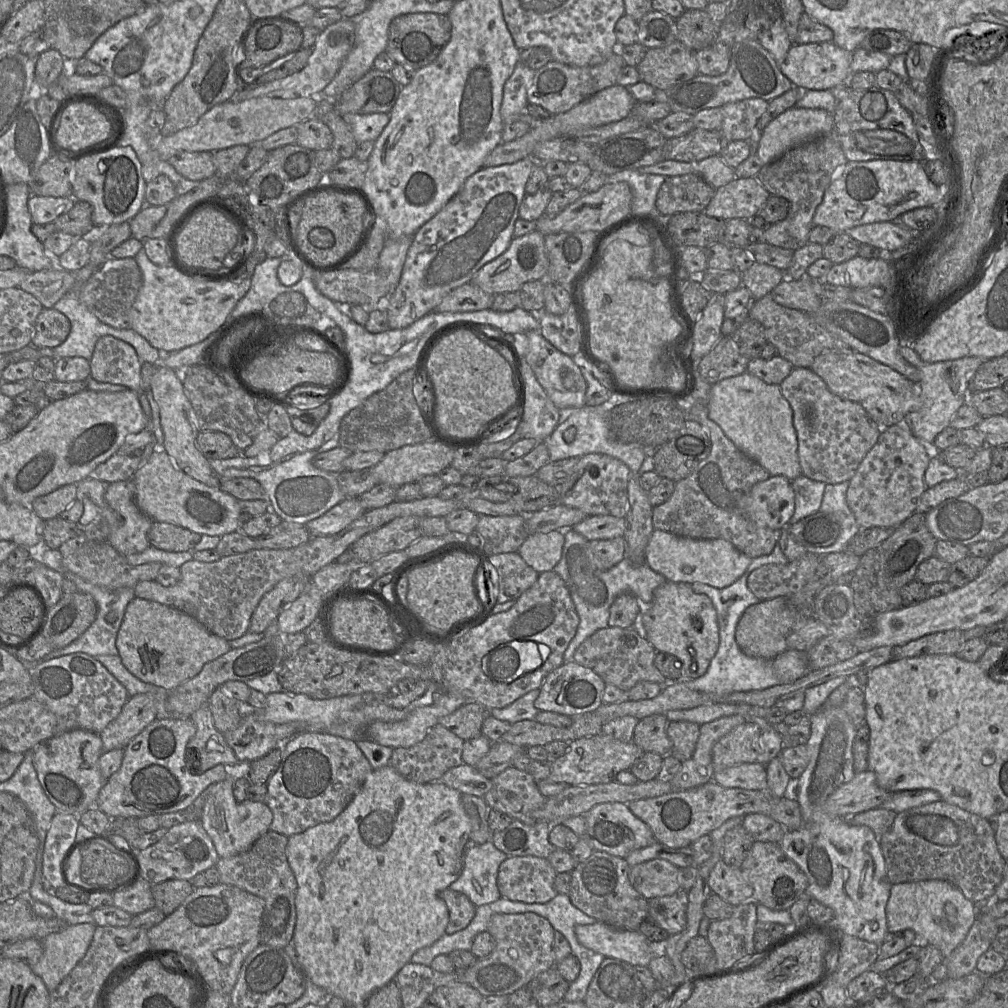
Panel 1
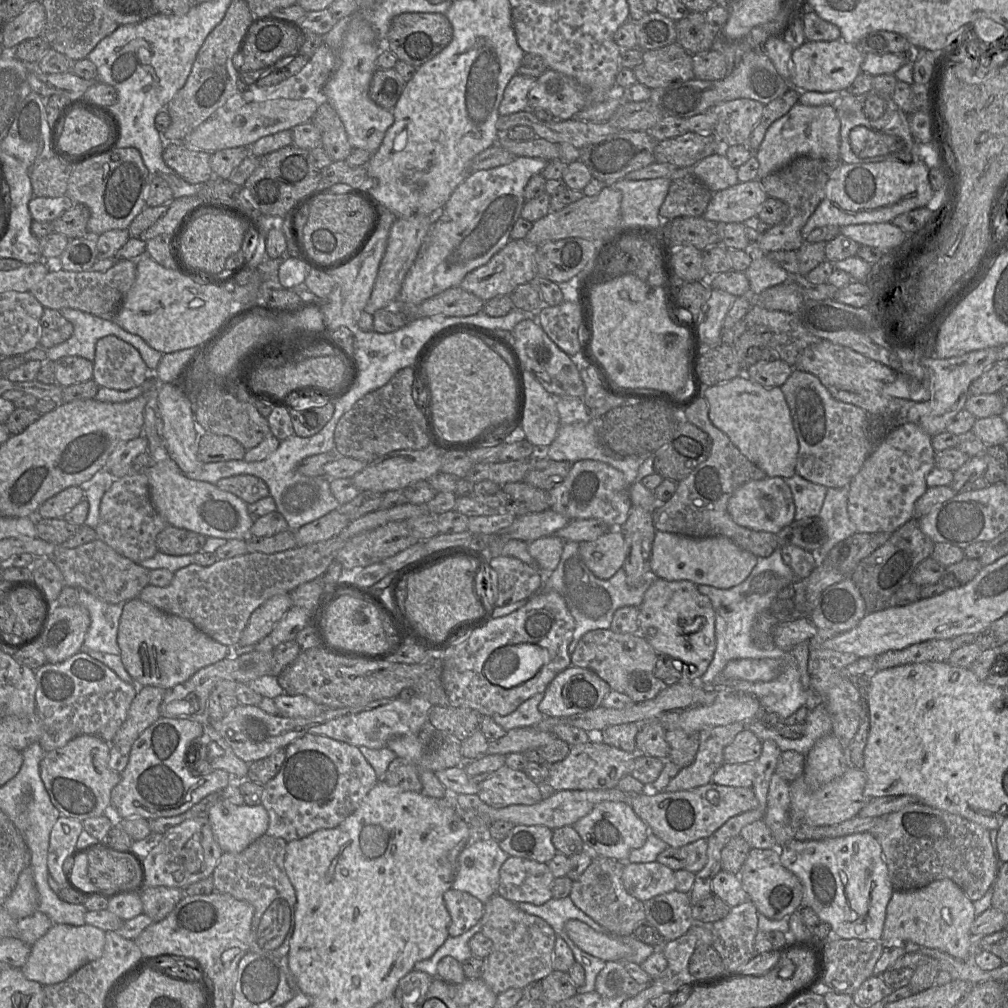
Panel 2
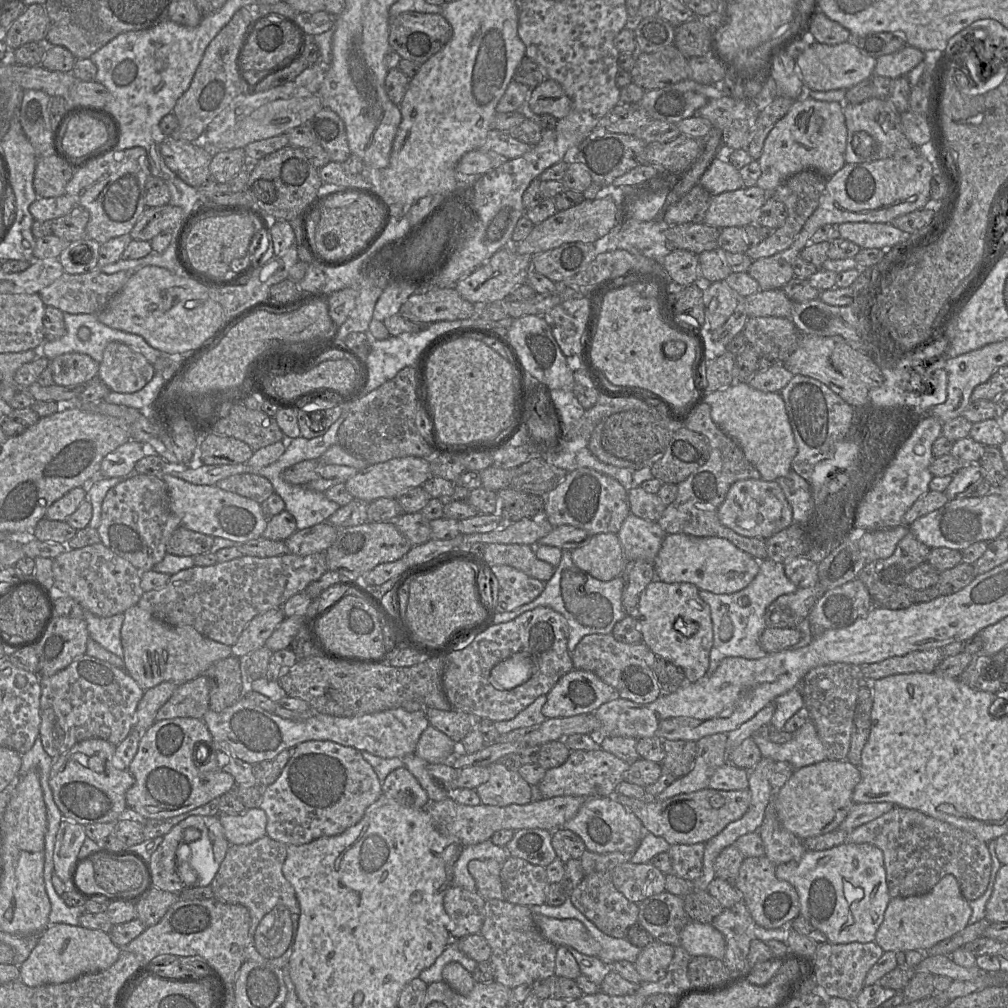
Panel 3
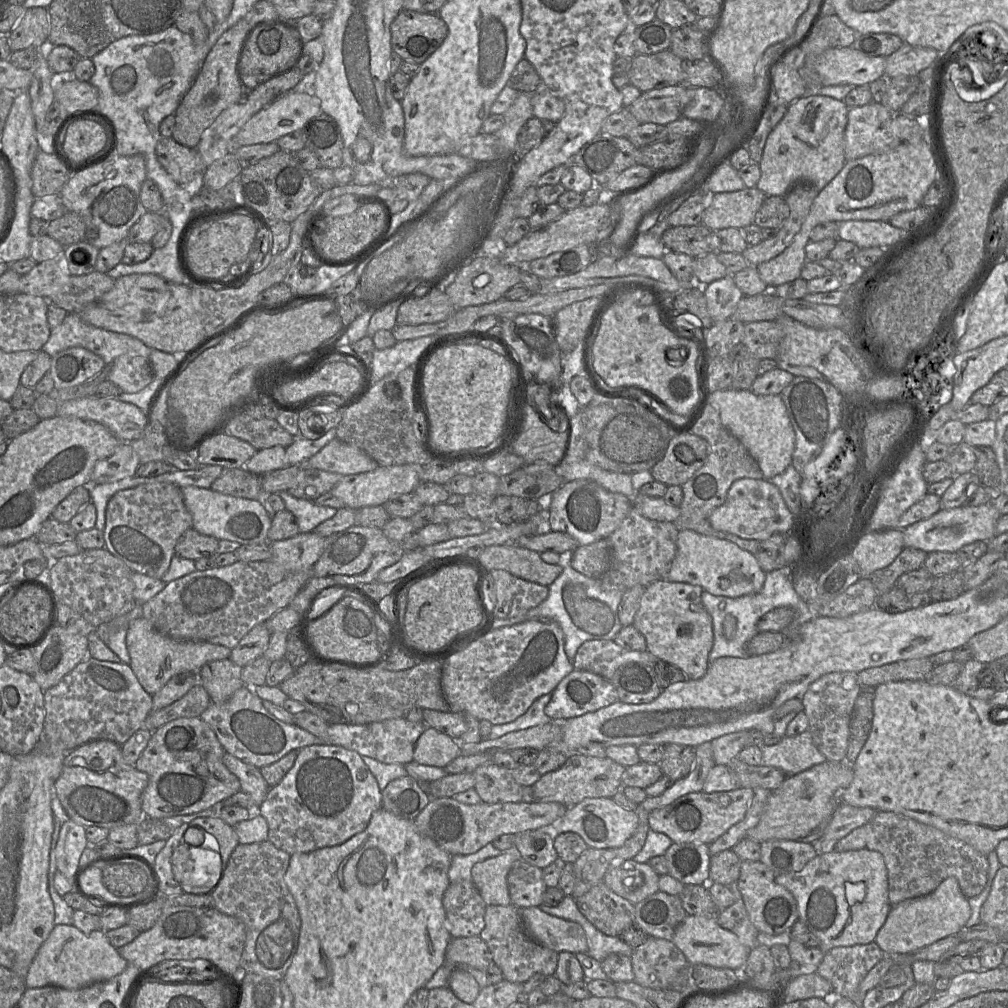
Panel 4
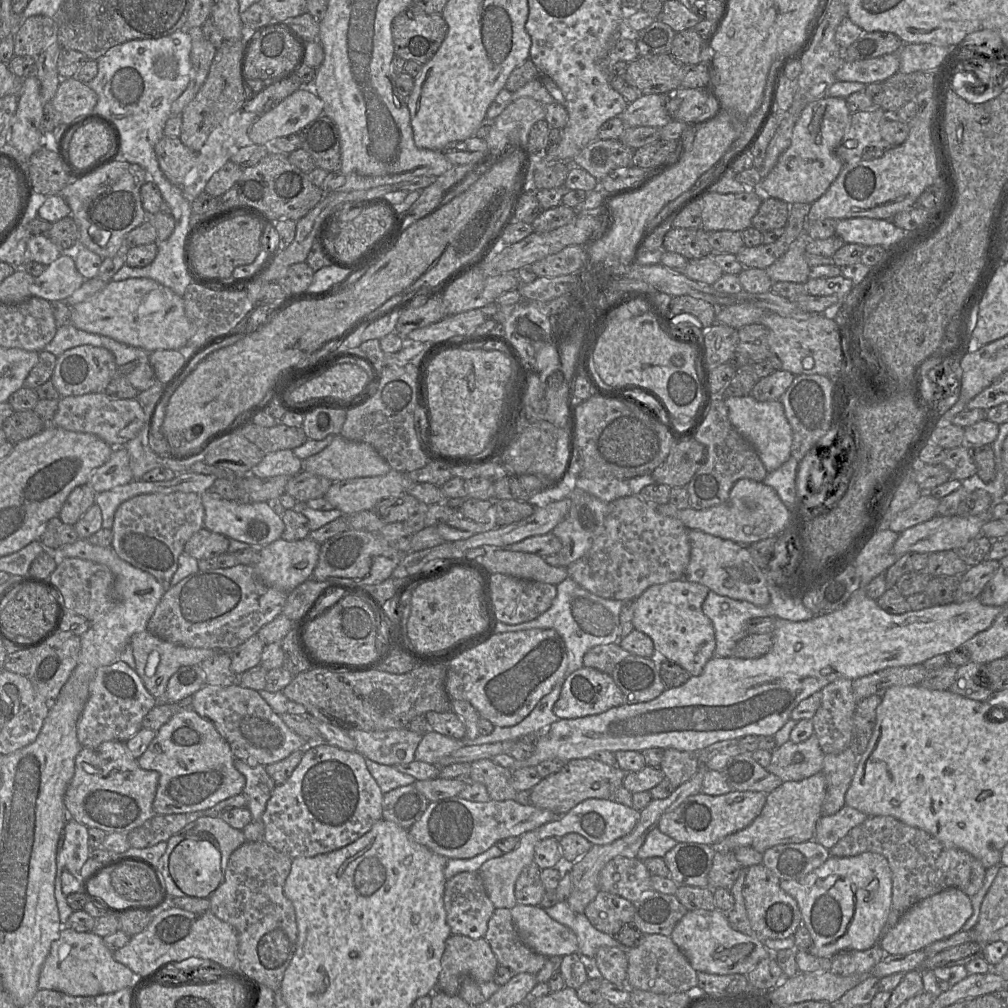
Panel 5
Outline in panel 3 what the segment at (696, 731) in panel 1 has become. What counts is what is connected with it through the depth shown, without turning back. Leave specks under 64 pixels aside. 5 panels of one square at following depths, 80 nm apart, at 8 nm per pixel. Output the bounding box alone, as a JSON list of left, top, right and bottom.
[662,740,697,778]

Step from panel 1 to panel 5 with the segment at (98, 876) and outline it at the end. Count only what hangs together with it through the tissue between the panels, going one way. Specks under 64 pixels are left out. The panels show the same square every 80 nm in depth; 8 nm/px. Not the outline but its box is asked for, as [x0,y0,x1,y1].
[110,861,164,907]

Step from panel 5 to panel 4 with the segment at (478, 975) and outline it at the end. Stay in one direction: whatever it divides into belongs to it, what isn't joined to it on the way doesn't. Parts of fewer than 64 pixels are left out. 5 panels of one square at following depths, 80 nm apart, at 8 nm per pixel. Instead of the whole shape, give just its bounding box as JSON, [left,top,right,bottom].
[445,936,492,971]

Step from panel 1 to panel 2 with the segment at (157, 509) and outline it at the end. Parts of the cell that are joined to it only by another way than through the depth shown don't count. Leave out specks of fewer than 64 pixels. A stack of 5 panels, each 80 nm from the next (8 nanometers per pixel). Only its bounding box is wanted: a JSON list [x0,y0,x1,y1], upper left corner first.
[144,455,254,540]

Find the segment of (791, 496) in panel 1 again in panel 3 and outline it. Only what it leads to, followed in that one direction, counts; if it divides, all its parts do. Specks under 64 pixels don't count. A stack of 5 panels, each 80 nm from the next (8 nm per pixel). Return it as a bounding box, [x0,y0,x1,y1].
[718,479,793,539]

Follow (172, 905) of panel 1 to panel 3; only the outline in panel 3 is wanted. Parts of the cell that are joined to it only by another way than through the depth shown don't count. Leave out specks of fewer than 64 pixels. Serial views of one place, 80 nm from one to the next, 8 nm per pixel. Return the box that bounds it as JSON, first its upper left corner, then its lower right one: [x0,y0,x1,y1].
[135,886,178,927]

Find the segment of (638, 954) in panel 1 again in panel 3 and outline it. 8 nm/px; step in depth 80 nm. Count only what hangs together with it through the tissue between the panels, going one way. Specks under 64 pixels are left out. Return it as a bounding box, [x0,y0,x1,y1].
[532,913,601,956]

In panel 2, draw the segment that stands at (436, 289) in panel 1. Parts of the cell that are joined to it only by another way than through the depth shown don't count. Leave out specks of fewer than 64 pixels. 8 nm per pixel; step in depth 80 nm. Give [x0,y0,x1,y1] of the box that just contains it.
[398,157,548,305]

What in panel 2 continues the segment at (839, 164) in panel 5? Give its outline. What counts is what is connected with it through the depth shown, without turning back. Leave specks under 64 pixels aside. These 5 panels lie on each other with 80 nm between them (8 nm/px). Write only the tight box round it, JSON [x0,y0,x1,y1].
[754,103,840,180]

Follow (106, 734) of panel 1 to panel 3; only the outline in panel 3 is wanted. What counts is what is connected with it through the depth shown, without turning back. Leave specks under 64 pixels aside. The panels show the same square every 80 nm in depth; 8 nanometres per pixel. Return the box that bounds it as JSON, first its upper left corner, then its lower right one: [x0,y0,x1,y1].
[134,682,178,731]

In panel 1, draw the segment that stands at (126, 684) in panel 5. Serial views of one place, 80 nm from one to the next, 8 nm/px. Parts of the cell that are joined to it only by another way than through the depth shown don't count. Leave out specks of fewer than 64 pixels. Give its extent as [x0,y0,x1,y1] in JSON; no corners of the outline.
[29,652,130,735]

